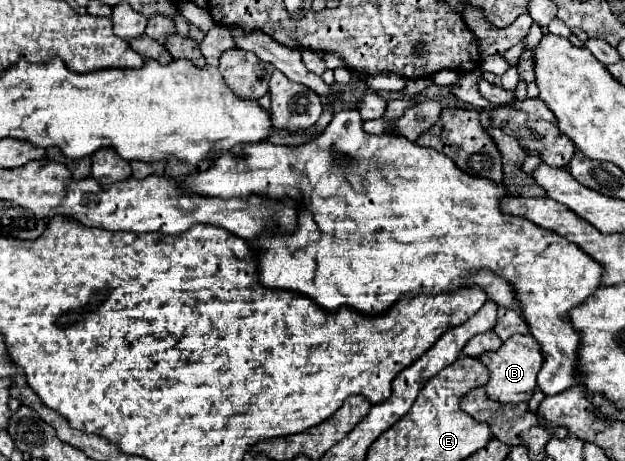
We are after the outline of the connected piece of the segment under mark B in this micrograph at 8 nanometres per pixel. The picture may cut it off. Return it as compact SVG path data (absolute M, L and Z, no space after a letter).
M513 335L509 337L497 351L489 351L483 357L479 357L483 365L489 367L491 379L485 385L489 397L499 403L521 403L529 401L533 395L533 389L537 387L537 373L543 365L543 353L537 341L531 335Z

